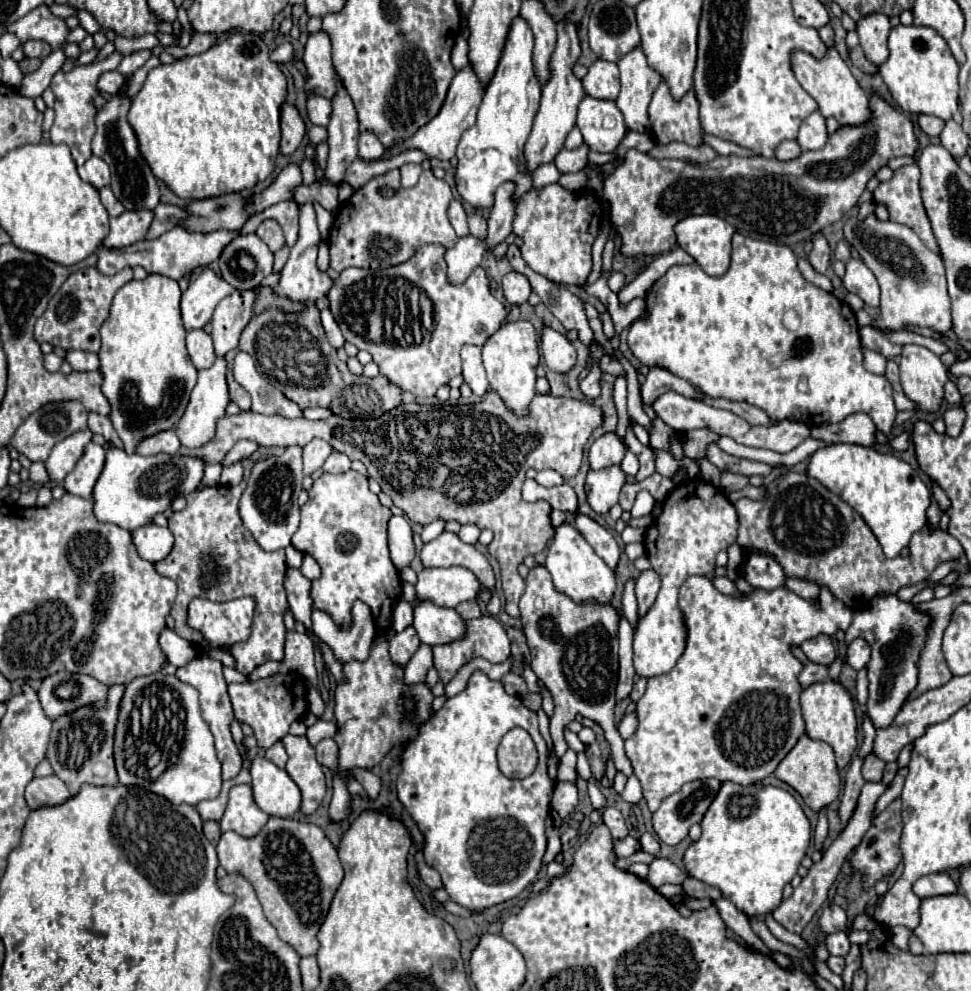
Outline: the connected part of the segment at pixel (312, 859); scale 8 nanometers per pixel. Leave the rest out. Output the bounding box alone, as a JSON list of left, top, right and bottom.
[216,817,344,957]

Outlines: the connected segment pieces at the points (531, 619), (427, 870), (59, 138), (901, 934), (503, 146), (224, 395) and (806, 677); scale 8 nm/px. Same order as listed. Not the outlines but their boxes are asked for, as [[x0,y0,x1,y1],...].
[[520,567,632,775],[414,851,442,889],[50,51,122,165],[890,927,910,951],[456,17,540,211],[176,357,230,447],[798,663,828,689]]

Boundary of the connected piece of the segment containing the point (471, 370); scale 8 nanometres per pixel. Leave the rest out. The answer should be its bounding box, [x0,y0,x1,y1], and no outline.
[462,345,488,397]

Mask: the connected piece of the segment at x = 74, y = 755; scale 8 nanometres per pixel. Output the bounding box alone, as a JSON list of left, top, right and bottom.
[48,685,124,797]

